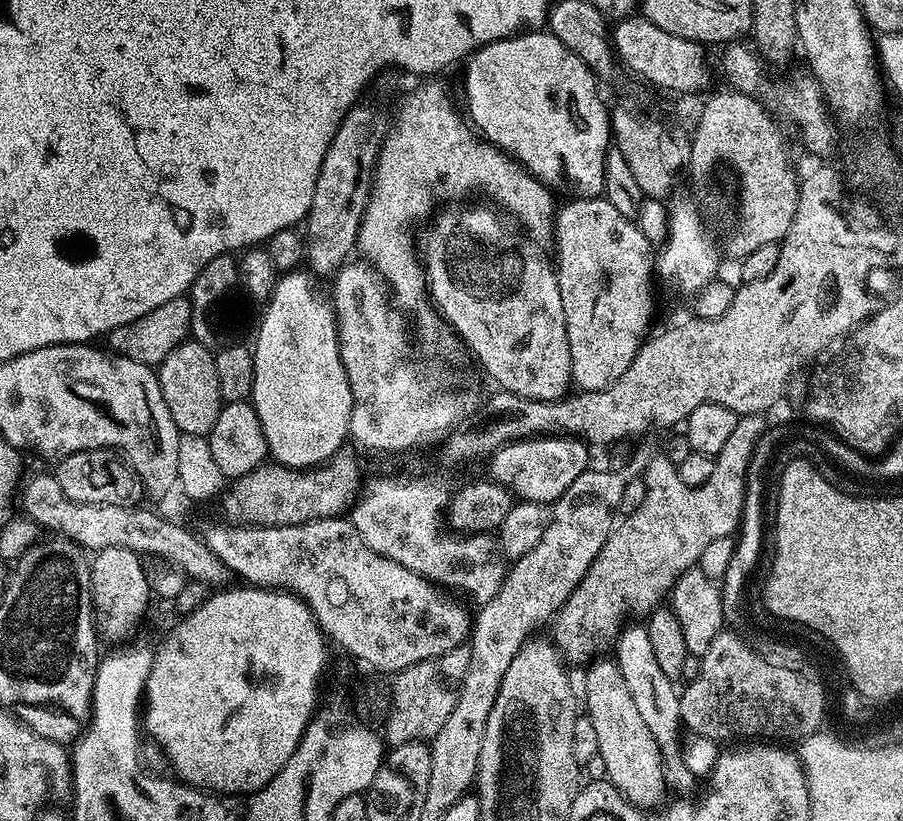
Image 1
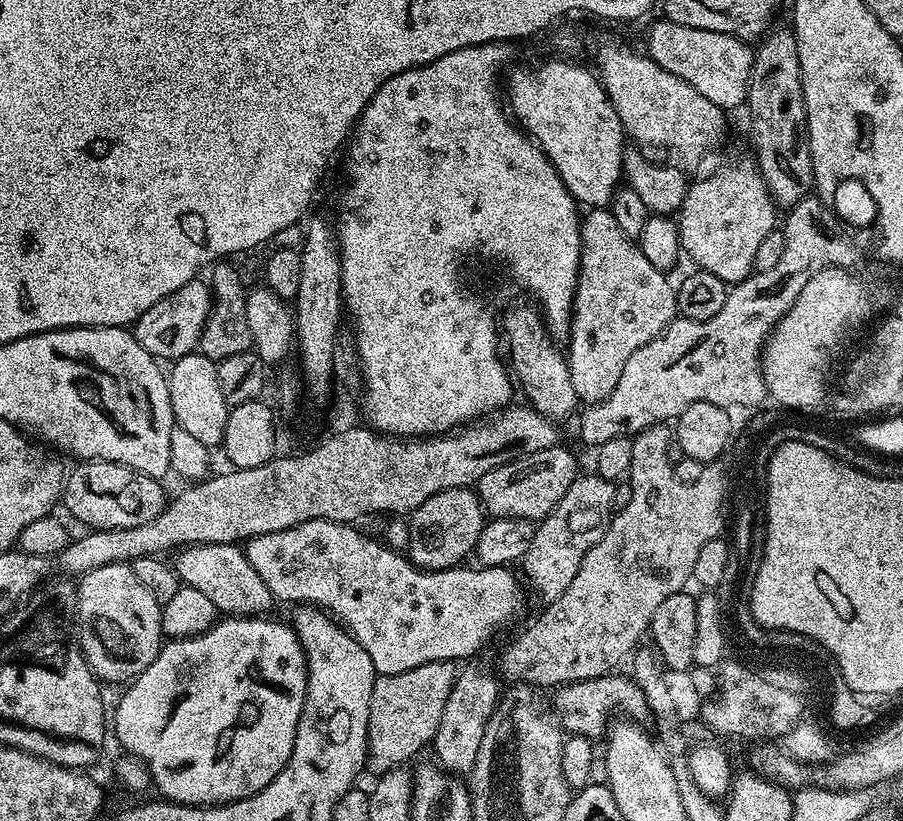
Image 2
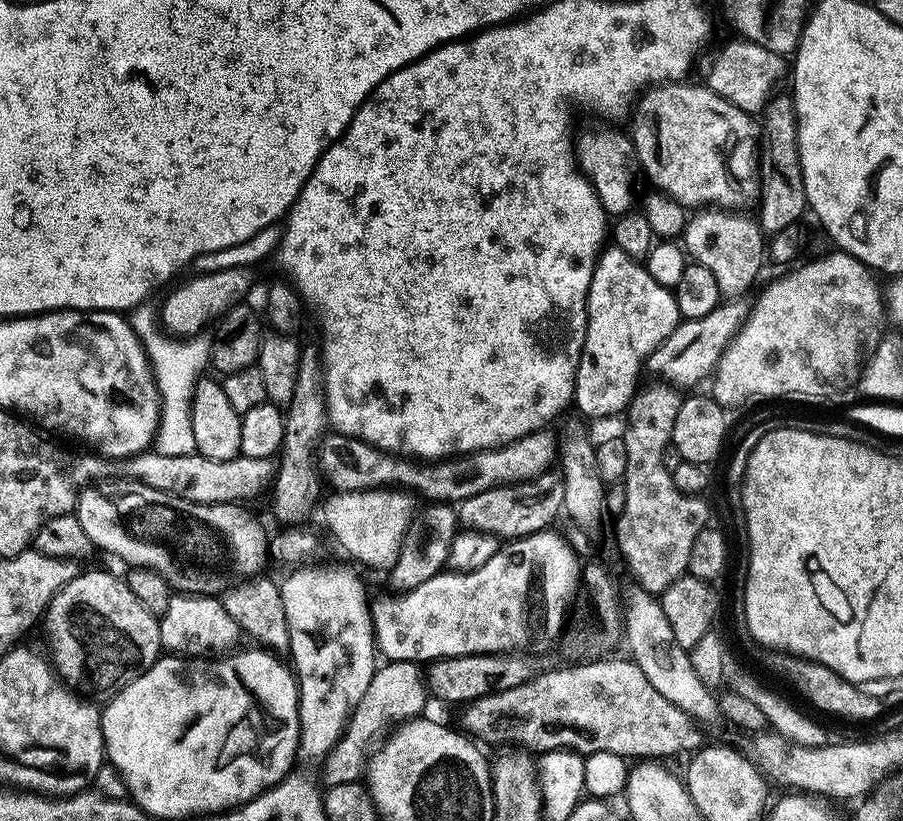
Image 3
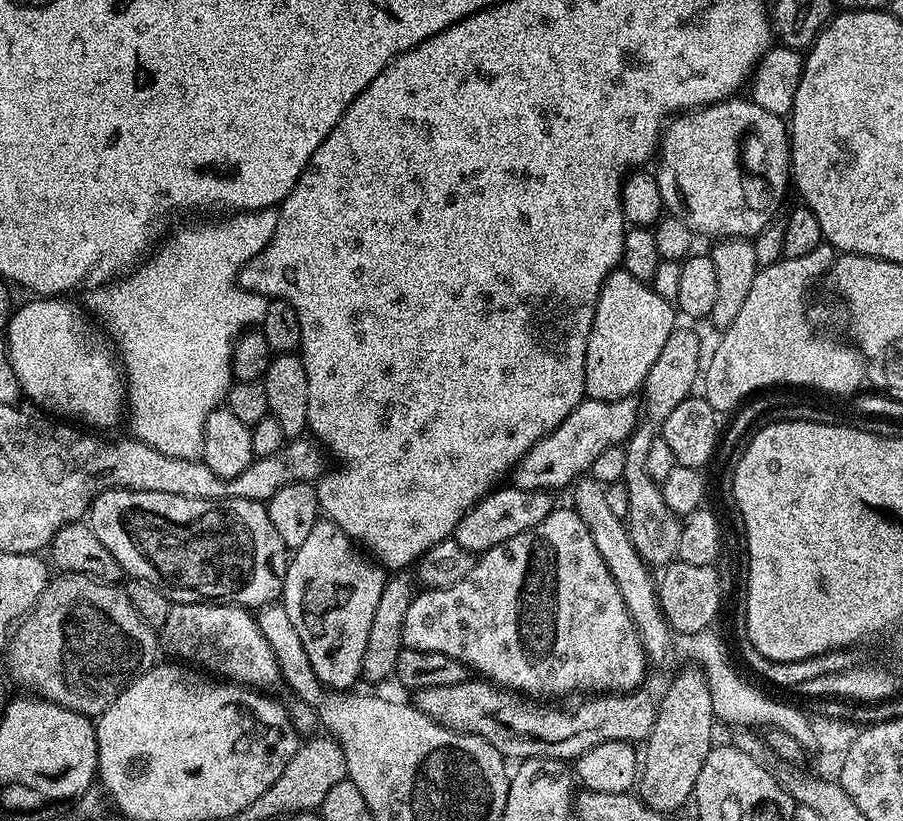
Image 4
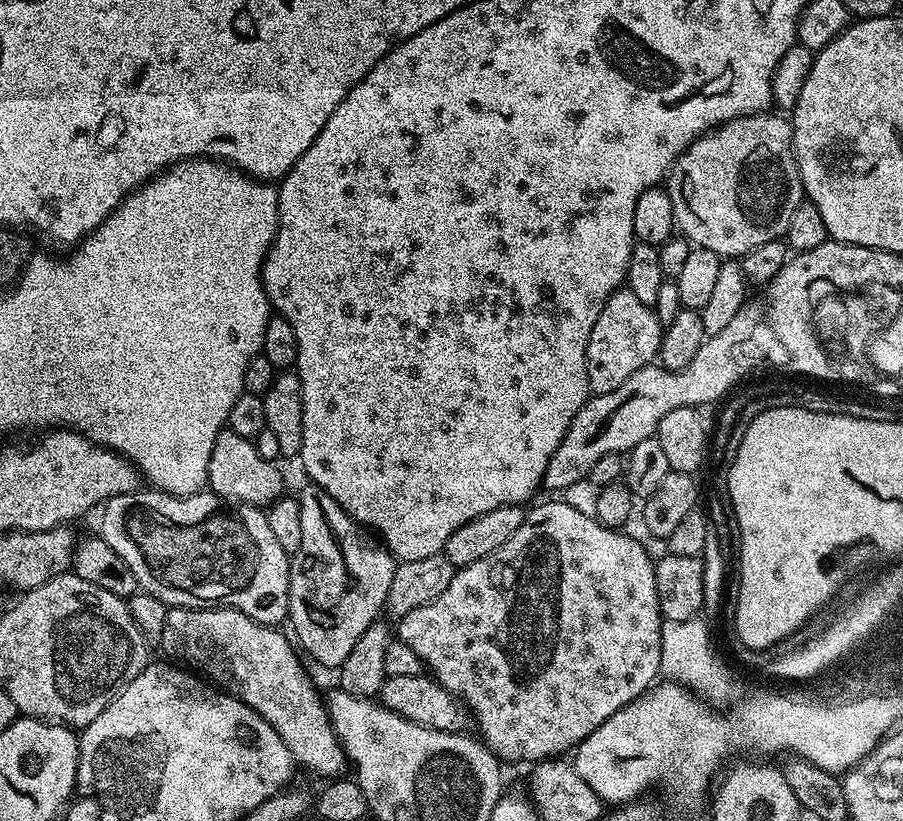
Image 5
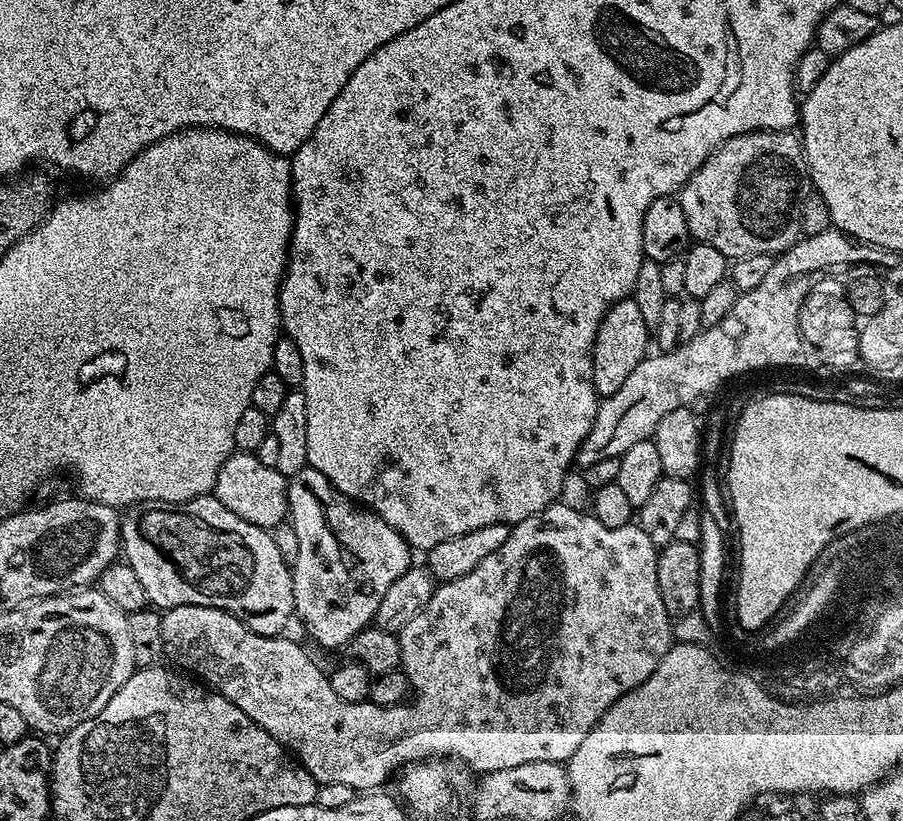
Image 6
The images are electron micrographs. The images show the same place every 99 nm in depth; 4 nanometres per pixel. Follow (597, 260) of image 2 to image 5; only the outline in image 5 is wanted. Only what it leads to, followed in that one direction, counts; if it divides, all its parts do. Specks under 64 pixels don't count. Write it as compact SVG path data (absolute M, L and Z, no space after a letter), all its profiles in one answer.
M627 286L617 288L606 306L602 306L602 314L598 314L594 330L590 330L590 342L586 342L589 393L592 396L610 394L610 390L618 390L634 370L649 367L659 357L661 331L653 305L642 303Z

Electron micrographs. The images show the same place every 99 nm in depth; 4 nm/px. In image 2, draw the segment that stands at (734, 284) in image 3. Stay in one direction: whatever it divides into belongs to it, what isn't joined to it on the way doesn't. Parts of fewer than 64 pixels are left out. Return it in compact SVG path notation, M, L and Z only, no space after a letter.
M755 159L732 160L725 168L717 170L705 180L693 179L688 185L688 193L678 213L680 225L680 247L683 255L693 260L695 267L702 272L709 272L731 286L741 284L754 271L754 254L766 234L777 231L778 205L772 201L770 190L762 178Z

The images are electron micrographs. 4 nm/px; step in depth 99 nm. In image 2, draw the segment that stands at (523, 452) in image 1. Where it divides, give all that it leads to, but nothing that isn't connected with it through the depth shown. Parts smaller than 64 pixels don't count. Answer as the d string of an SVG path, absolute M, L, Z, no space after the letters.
M565 446L538 450L538 454L506 462L486 474L474 485L483 509L492 518L522 518L539 522L555 510L563 495L578 477L576 456Z

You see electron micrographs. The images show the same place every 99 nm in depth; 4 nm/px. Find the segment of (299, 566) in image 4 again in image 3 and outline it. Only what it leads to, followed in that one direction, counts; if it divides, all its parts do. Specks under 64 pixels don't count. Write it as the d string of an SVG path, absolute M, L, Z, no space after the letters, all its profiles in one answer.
M300 566L280 584L286 626L290 630L288 652L292 656L296 683L300 686L298 705L298 752L303 756L327 757L344 737L345 729L357 715L362 694L370 686L378 667L376 633L372 631L372 606L364 584L348 568Z

